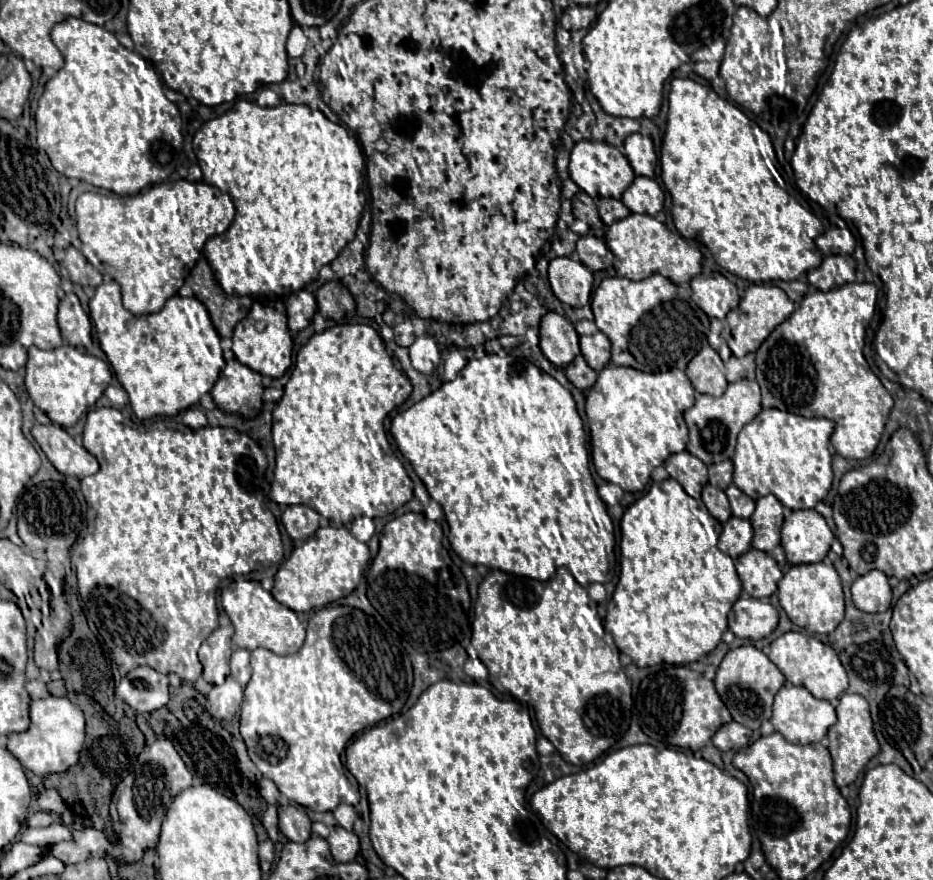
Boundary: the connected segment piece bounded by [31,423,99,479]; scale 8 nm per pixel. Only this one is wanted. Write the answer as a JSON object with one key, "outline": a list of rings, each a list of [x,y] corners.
{"outline":[[[37,423],[33,425],[31,435],[59,473],[83,479],[99,471],[97,459],[83,445],[77,445],[75,439],[63,427],[53,423],[51,425]]]}

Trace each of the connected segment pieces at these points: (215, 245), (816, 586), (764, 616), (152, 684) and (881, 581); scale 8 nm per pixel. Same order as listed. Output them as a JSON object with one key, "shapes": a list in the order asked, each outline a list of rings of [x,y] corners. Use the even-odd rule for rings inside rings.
{"shapes":[[[[239,99],[231,111],[207,121],[195,133],[193,150],[203,171],[203,181],[229,193],[237,209],[235,221],[223,237],[215,235],[203,247],[213,275],[227,295],[287,297],[293,291],[301,291],[353,239],[367,202],[363,193],[365,159],[355,137],[343,125],[329,121],[321,111],[289,103],[259,107]]],[[[827,561],[793,565],[779,581],[777,597],[789,619],[811,634],[831,633],[843,621],[843,589],[835,567]]],[[[739,597],[729,613],[729,629],[741,639],[763,639],[777,627],[777,621],[777,609],[753,597]]],[[[137,667],[121,679],[115,695],[139,713],[155,711],[169,701],[169,679],[151,667]]],[[[877,569],[859,575],[851,585],[851,593],[855,607],[865,613],[883,613],[891,605],[891,587],[887,583],[887,575]]]]}

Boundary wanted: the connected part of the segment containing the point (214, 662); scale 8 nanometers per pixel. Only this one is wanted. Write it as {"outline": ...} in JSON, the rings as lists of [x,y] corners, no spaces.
{"outline":[[[219,627],[215,629],[199,649],[199,661],[203,665],[203,679],[221,685],[229,675],[229,657],[233,653],[231,645],[233,627]]]}

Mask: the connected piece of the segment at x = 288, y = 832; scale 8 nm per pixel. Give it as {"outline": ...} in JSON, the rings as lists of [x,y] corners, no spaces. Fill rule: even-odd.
{"outline":[[[299,805],[279,807],[279,831],[295,843],[305,843],[311,837],[311,819]]]}

